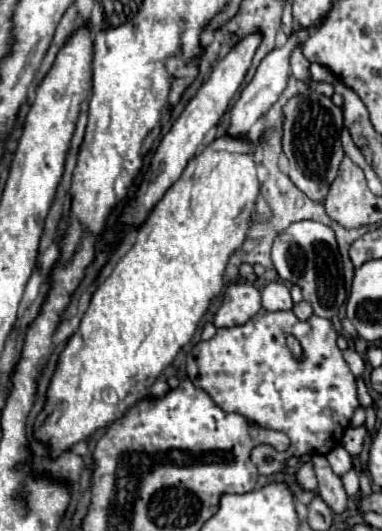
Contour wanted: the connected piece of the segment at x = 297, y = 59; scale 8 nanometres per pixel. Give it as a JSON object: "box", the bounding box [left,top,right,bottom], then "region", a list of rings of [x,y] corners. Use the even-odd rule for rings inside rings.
{"box":[291,45,309,85],"region":[[[297,45],[295,51],[291,53],[291,73],[305,85],[309,85],[309,61],[303,57],[301,45]]]}

